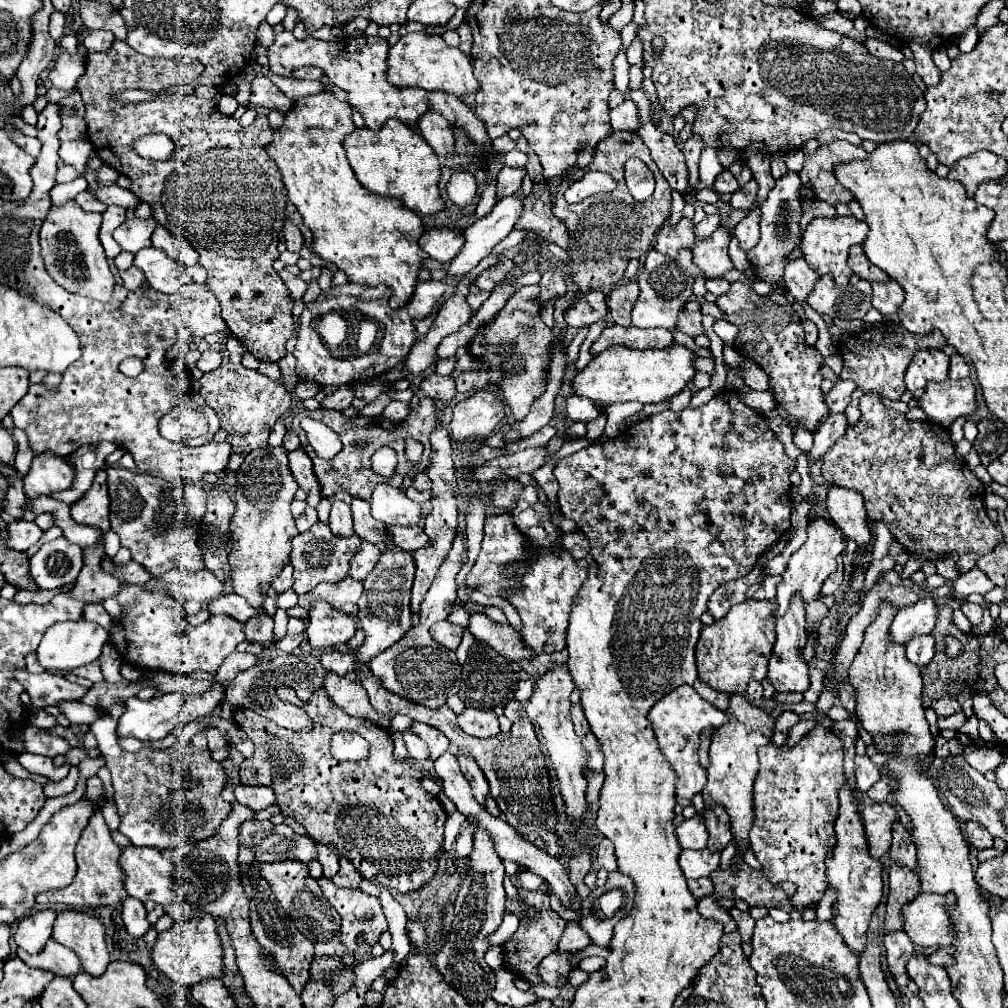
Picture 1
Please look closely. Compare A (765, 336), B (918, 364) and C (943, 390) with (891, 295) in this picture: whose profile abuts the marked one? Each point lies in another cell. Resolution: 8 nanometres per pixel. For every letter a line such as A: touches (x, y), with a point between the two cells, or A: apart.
A: apart
B: apart
C: apart

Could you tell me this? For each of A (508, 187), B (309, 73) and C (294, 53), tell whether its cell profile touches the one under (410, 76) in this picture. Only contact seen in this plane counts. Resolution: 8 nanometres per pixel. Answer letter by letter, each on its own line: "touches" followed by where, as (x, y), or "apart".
A: apart
B: apart
C: touches (396, 85)

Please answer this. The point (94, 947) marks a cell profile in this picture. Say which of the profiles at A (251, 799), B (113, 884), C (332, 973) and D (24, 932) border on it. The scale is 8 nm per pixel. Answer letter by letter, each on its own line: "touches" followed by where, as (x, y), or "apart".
A: apart
B: touches (79, 909)
C: apart
D: touches (52, 926)

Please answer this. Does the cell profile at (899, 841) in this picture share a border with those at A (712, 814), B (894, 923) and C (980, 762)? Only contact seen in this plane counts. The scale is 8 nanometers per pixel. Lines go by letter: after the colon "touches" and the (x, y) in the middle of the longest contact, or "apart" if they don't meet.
A: apart
B: touches (903, 865)
C: apart

